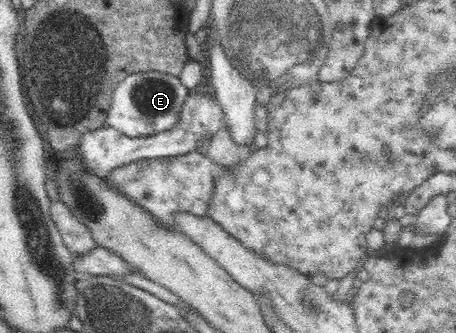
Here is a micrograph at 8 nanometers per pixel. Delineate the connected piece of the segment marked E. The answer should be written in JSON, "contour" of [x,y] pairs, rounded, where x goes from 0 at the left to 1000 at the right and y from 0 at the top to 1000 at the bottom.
{"contour":[[[349,213],[287,219],[252,258],[232,375],[283,411],[338,408],[379,387],[395,363],[397,327],[417,282],[393,228]]]}

